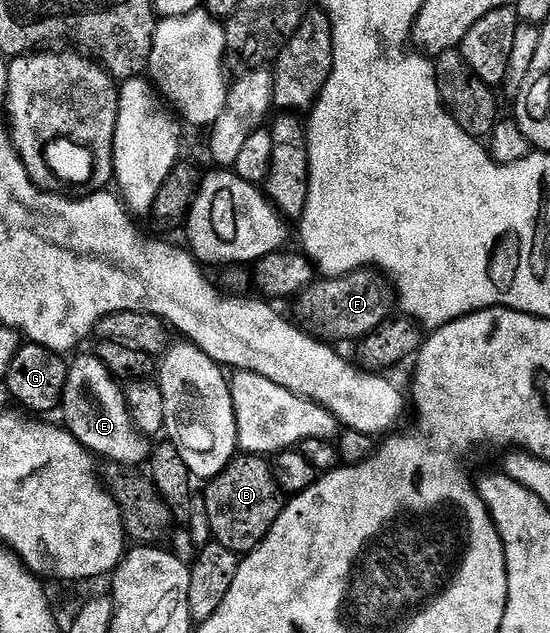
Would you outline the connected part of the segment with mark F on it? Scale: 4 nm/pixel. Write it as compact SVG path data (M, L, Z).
M363 269L311 282L297 296L296 302L299 315L308 322L323 323L328 330L346 339L361 341L391 318L392 287L385 274L374 269Z

